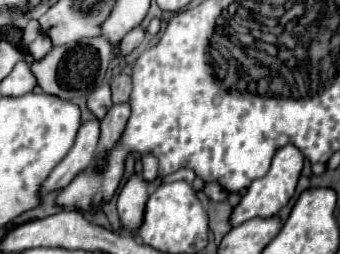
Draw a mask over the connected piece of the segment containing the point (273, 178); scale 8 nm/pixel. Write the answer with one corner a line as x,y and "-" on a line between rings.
285,145
281,149
277,149
277,153
273,155
273,161
271,161
271,169
267,171
265,177
261,179
255,179
247,193
241,197
239,205
233,207
231,211
231,217
229,217
229,223
231,227
237,227
249,219
255,219
255,217
261,217
261,219
267,219
267,217
273,217
277,215
285,205
287,201
293,197
295,193
295,187
297,187
297,179
301,175
301,169
303,169
303,155
297,147
293,145

